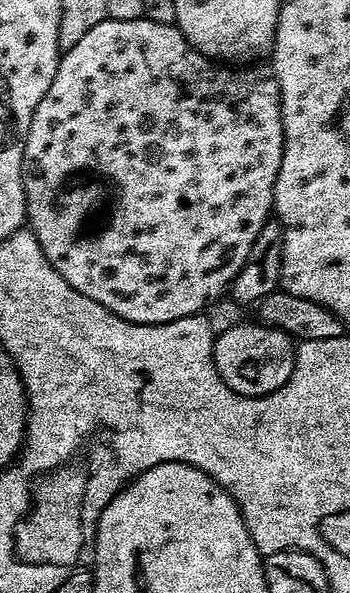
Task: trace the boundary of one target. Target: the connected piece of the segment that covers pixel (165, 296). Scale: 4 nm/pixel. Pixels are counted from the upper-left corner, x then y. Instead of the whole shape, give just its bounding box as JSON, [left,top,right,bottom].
[22,19,283,325]

